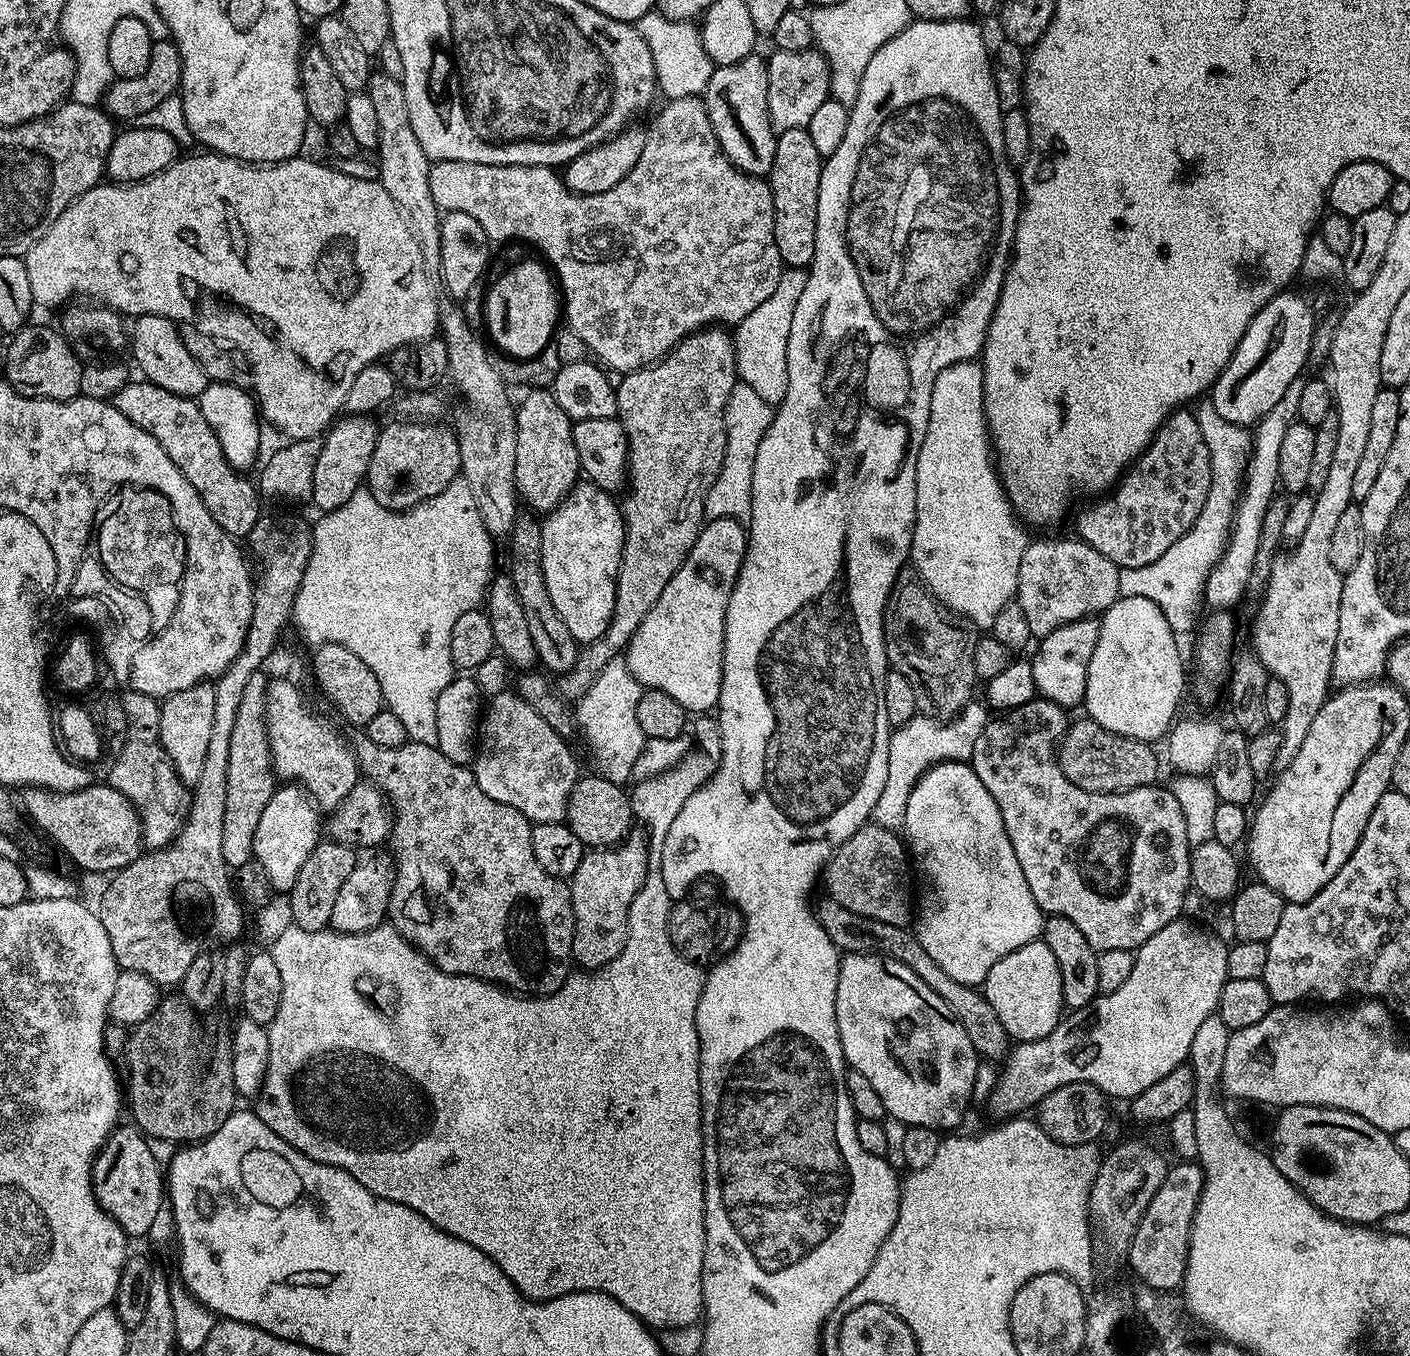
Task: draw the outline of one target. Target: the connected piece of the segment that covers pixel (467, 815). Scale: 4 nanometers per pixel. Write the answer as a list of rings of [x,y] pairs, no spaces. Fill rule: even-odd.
[[[363,734],[354,740],[356,762],[365,781],[377,784],[384,791],[388,803],[392,805],[392,844],[391,855],[394,857],[394,875],[392,893],[388,903],[387,919],[392,927],[402,934],[414,947],[419,948],[427,956],[430,963],[438,970],[451,976],[466,976],[473,980],[487,980],[505,990],[526,996],[549,996],[568,981],[570,969],[573,967],[572,939],[576,929],[574,906],[572,905],[572,889],[567,883],[542,870],[538,866],[538,858],[534,858],[534,842],[532,841],[532,821],[527,820],[514,806],[506,806],[502,802],[494,802],[490,794],[482,794],[482,786],[478,786],[476,773],[469,765],[450,762],[436,746],[430,744],[412,744],[402,748],[379,748]]]

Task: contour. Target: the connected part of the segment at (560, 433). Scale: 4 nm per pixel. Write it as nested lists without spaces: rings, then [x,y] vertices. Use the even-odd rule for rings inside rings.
[[[528,390],[523,393],[524,401],[515,405],[516,445],[514,446],[514,478],[516,495],[533,508],[536,514],[554,511],[572,493],[581,479],[578,450],[574,450],[572,437],[573,421],[558,406],[548,390]]]

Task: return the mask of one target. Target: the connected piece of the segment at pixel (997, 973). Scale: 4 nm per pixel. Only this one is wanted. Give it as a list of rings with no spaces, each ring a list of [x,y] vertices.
[[[1043,939],[1030,942],[994,962],[990,966],[990,974],[984,979],[982,991],[990,1006],[994,1006],[994,1014],[998,1014],[998,1022],[1007,1030],[1013,1041],[1023,1042],[1046,1038],[1050,1030],[1054,1030],[1060,1024],[1062,1013],[1065,1011],[1064,999],[1062,998],[1062,974],[1058,970],[1058,961],[1054,959],[1054,953],[1050,946],[1046,946]]]

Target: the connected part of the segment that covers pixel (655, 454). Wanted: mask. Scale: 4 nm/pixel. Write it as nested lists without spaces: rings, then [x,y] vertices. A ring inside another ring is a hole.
[[[720,326],[701,328],[699,332],[685,336],[667,356],[647,368],[627,373],[621,380],[624,381],[616,384],[616,410],[619,422],[628,435],[628,497],[622,500],[624,549],[616,579],[610,626],[606,626],[595,642],[583,645],[574,666],[559,677],[558,691],[569,702],[579,702],[586,690],[590,690],[594,678],[602,674],[602,666],[617,659],[627,649],[634,630],[642,626],[642,618],[650,614],[650,606],[658,602],[662,590],[666,590],[666,582],[670,582],[682,562],[686,562],[706,523],[704,503],[710,486],[714,486],[722,470],[726,454],[726,402],[730,398],[730,390],[734,390],[738,382],[733,333]]]

